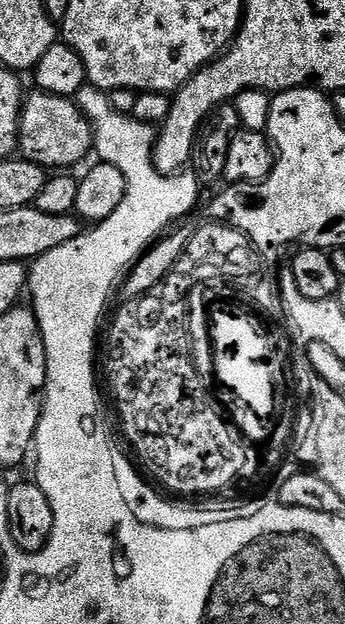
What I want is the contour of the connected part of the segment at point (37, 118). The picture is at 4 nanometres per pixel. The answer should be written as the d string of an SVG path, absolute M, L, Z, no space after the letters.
M33 91L33 96L23 101L20 114L18 152L21 157L45 170L72 170L94 152L92 123L84 117L75 99L51 96L49 92Z

